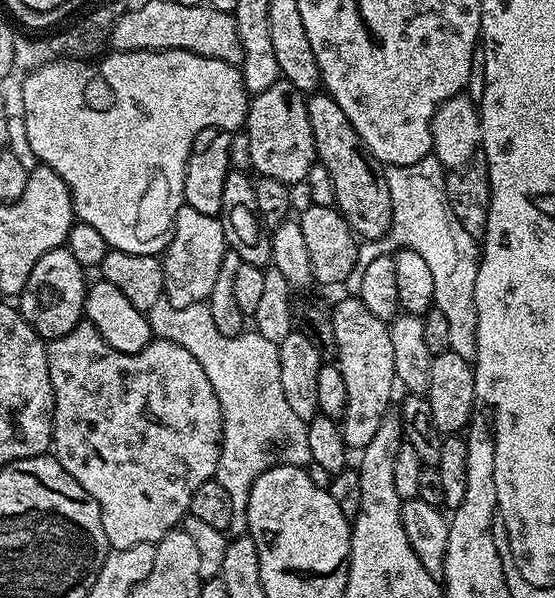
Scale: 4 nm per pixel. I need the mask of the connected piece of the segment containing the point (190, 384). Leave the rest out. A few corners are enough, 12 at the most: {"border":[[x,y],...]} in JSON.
{"border":[[173,341],[47,342],[56,460],[112,549],[213,480],[224,420]]}

